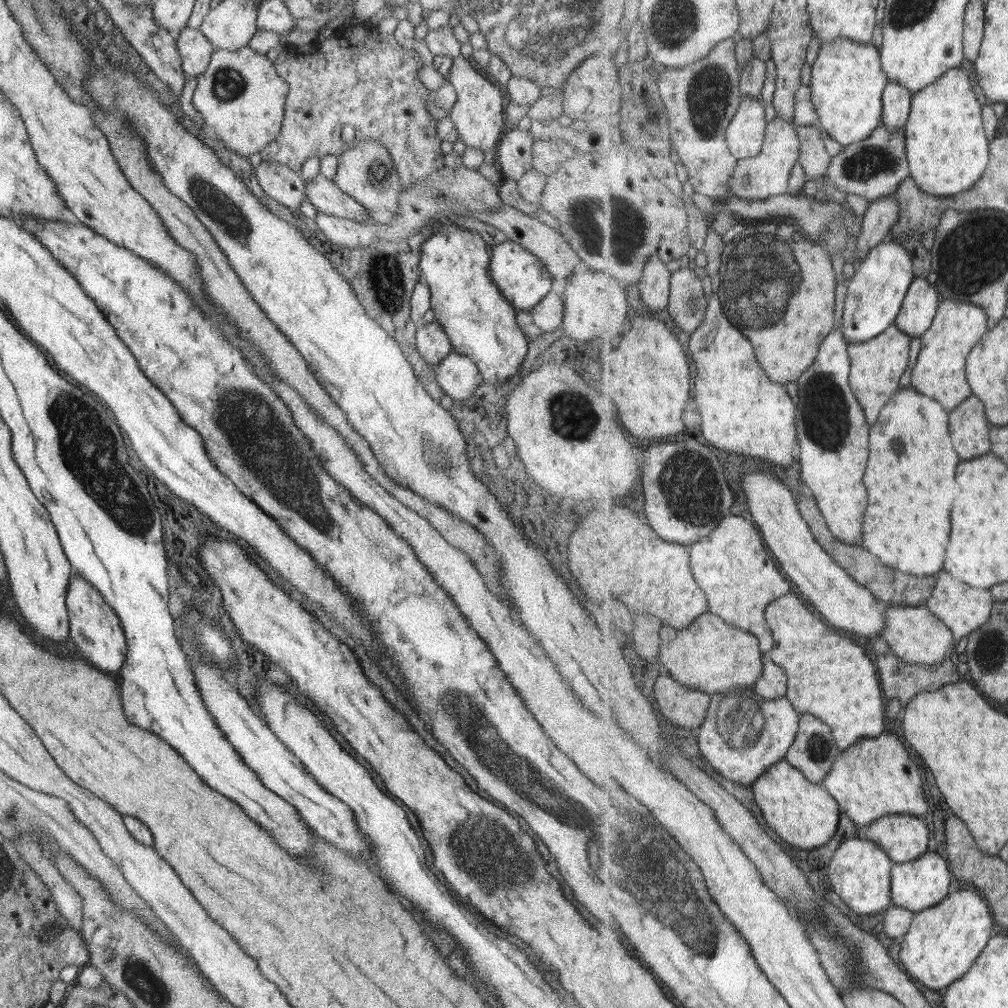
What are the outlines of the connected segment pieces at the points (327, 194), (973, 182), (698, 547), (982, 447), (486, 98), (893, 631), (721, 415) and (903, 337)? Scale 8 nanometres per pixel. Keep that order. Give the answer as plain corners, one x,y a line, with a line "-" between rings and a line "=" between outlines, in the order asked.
322,173
306,181
305,198
316,207
317,212
327,215
352,219
364,223
366,219
372,219
369,210
352,197
342,192
333,179
329,179
=
964,67
953,68
938,82
915,93
912,118
906,126
908,158
912,163
912,176
926,192
938,196
960,195
971,191
987,174
992,162
992,138
987,132
984,106
970,71
=
730,516
712,536
708,536
708,540
692,544
692,566
711,600
711,611
723,616
730,624
758,635
764,652
769,655
777,640
766,610
775,600
791,594
794,581
785,570
780,570
780,560
768,552
766,539
760,532
755,520
=
972,396
951,414
954,442
964,458
978,458
992,452
990,417
980,396
=
462,56
453,58
448,82
453,84
457,92
457,99
449,116
458,130
459,141
472,149
481,150
483,154
494,151
507,128
507,99
503,87
491,80
472,60
=
885,604
888,626
886,626
884,638
890,644
892,650
902,656
904,661
916,664
942,664
948,654
955,650
959,639
956,632
943,618
937,616
927,604
923,606
893,606
=
719,294
713,296
704,324
690,338
694,338
690,348
692,348
694,360
698,362
698,372
700,372
698,380
696,380
696,390
698,390
696,402
698,402
700,412
706,418
706,424
704,424
706,436
716,446
720,446
724,450
730,450
730,452
738,452
738,454
744,454
744,456
754,456
754,458
771,461
780,464
780,466
795,464
796,458
799,456
796,446
800,441
798,404
792,398
792,394
788,392
786,385
774,382
770,378
770,374
762,368
754,342
728,318
724,302
722,302
=
896,324
884,335
879,335
875,340
864,343
850,343
850,352
853,359
851,383
853,389
862,402
864,408
868,408
868,418
872,424
876,424
882,416
882,410
892,402
902,389
902,378
912,366
910,354
912,354
913,336
905,332

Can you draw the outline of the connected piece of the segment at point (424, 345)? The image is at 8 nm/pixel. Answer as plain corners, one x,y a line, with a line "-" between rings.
436,320
418,326
415,342
416,351
422,354
425,364
438,365
453,351
445,331

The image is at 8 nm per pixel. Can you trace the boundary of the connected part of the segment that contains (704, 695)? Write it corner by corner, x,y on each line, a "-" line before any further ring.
672,674
660,676
654,688
655,698
662,710
661,714
673,722
675,726
692,728
692,732
696,732
706,722
710,708
712,708
710,692
704,692
704,690
684,684

